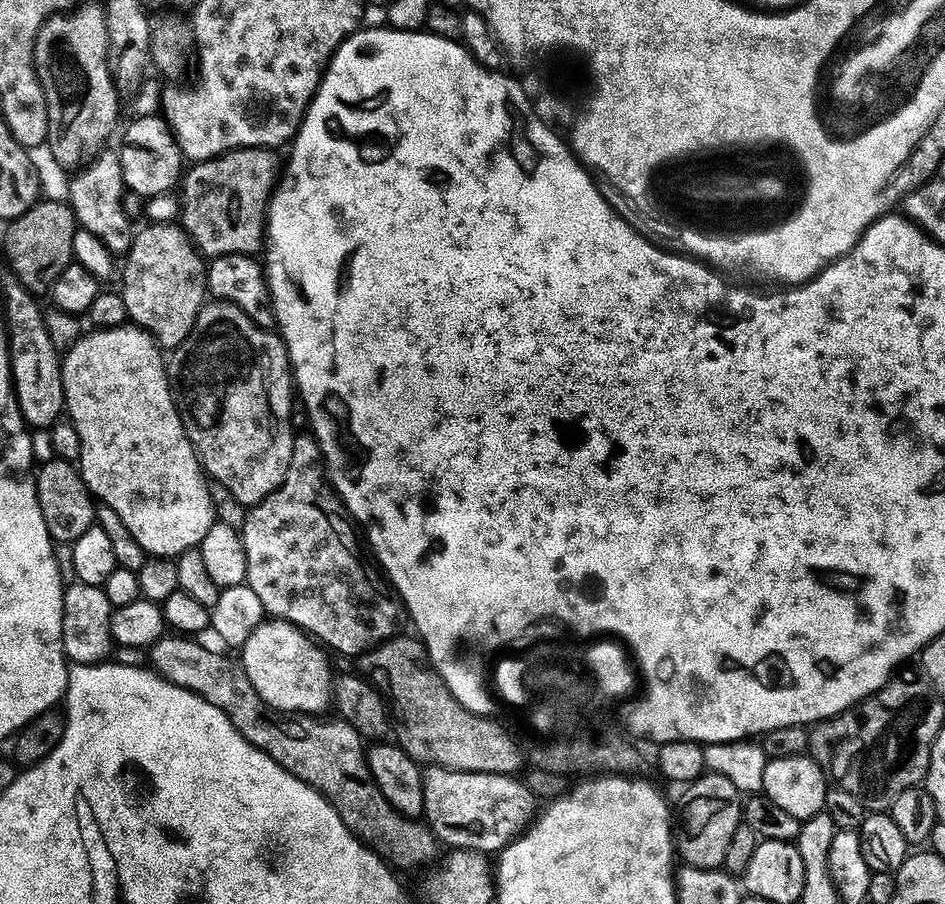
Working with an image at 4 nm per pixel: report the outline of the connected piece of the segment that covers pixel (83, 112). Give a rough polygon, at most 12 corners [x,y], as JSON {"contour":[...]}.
{"contour":[[106,12],[51,16],[34,42],[47,151],[87,168],[121,101]]}

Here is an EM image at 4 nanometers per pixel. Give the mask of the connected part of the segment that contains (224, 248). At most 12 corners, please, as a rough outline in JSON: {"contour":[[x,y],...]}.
{"contour":[[235,148],[183,173],[178,220],[205,257],[265,247],[281,161]]}

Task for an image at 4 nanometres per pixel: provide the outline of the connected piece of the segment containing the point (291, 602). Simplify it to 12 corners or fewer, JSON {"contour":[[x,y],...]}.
{"contour":[[315,436],[245,511],[269,617],[359,658],[404,605]]}

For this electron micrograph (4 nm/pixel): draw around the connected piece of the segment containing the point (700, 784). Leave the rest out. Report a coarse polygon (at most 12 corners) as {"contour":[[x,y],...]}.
{"contour":[[706,772],[685,787],[676,852],[720,868],[743,819],[742,794]]}

